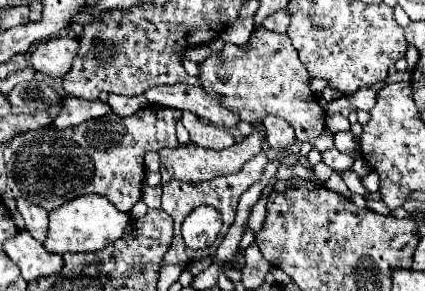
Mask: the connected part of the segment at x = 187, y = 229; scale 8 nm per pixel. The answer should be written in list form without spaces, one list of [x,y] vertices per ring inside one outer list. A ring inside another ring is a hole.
[[[199,206],[195,208],[181,226],[181,236],[185,240],[187,248],[201,250],[215,242],[219,230],[221,230],[221,216],[211,206]]]

